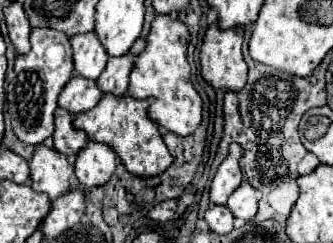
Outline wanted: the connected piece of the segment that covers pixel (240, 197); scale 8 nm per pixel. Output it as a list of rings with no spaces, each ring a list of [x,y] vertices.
[[[243,182],[227,200],[227,206],[229,210],[233,212],[235,218],[241,218],[245,222],[253,220],[255,214],[257,214],[257,208],[259,208],[259,200],[257,200],[257,194],[255,194],[255,188],[249,184],[249,182]]]

